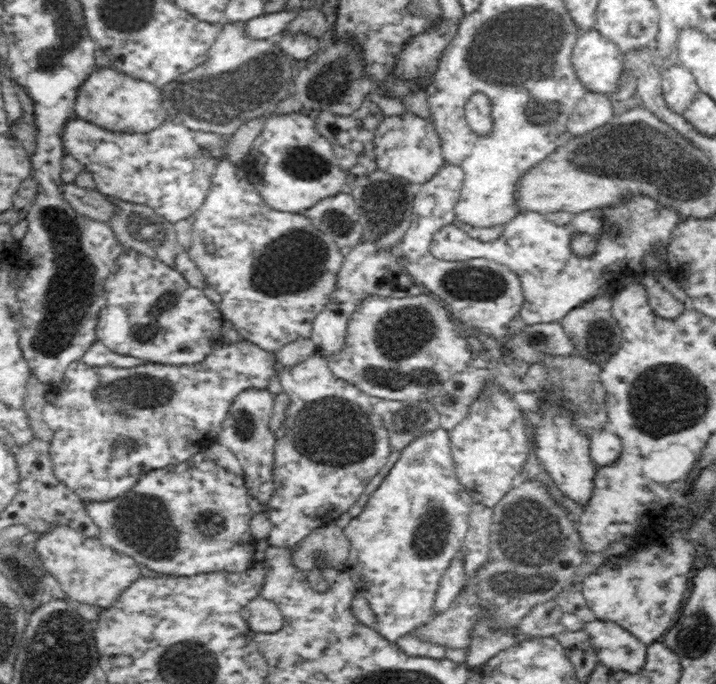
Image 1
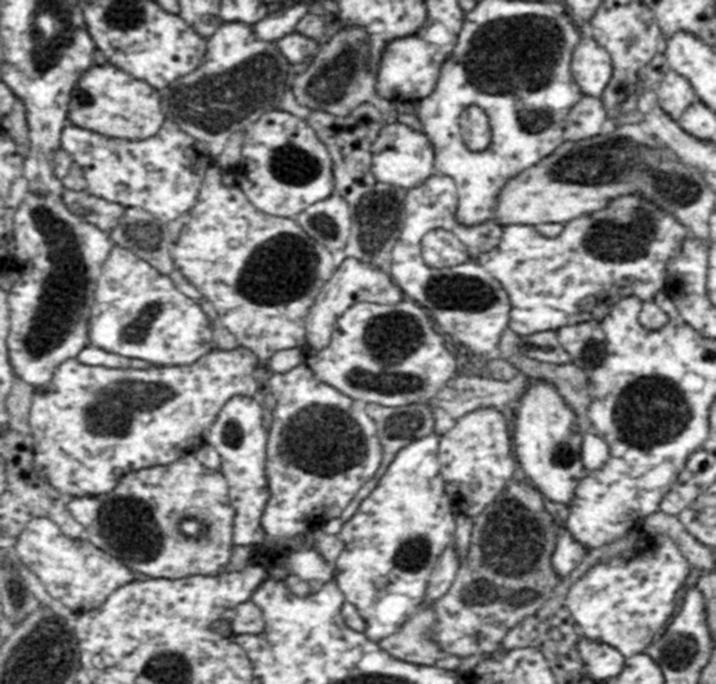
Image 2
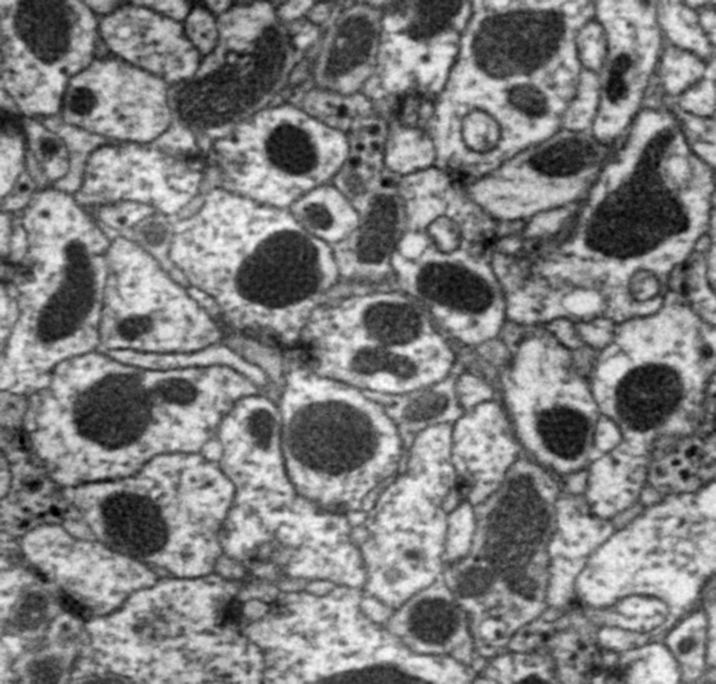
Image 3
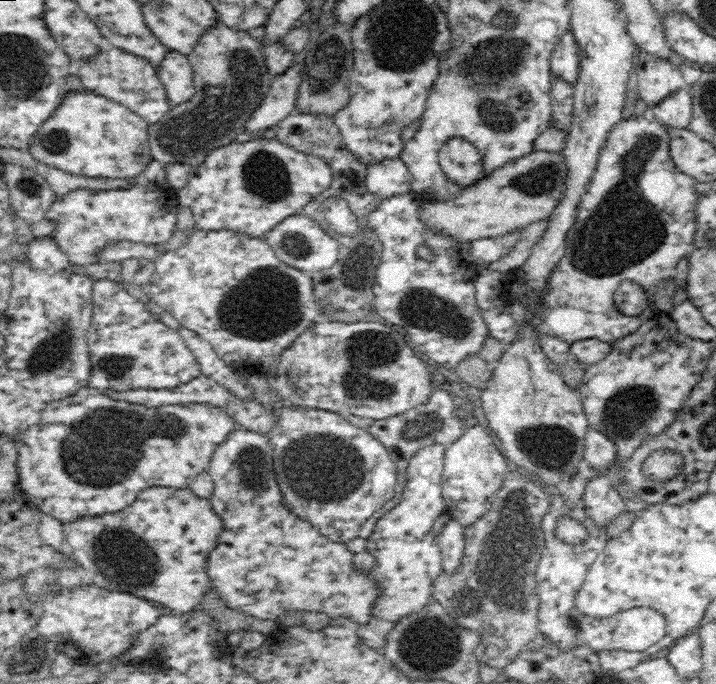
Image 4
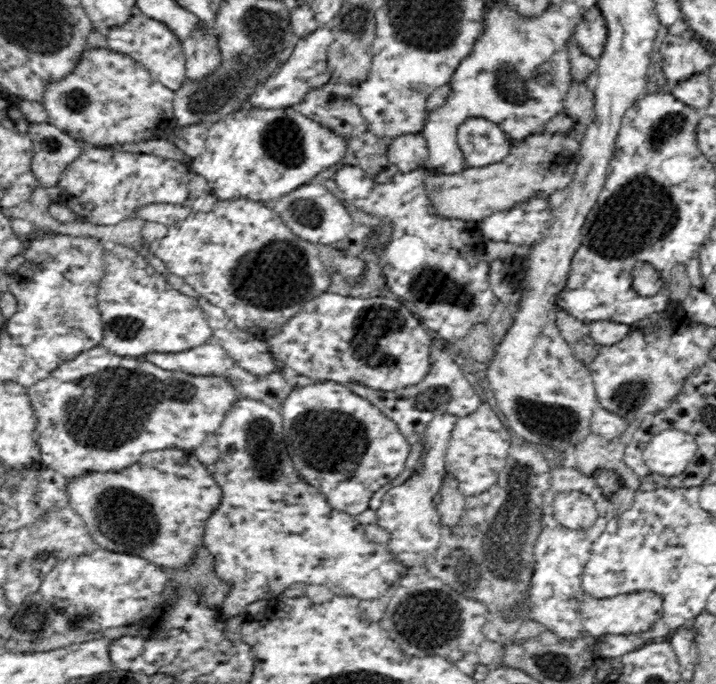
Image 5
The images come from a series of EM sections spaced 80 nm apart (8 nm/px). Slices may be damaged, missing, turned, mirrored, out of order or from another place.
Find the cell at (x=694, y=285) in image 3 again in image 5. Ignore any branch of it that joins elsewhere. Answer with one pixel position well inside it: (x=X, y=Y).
(x=699, y=306)

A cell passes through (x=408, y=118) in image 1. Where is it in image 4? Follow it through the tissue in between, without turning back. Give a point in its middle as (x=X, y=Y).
(x=390, y=178)

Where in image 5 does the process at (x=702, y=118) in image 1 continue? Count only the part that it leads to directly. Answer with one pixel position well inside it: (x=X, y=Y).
(x=696, y=91)

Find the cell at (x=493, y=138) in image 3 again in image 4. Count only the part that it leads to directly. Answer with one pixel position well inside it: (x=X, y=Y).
(x=462, y=163)

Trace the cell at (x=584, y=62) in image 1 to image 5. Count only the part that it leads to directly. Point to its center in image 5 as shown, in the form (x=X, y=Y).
(x=591, y=34)

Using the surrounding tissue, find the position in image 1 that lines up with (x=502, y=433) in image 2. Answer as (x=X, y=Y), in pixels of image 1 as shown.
(x=513, y=424)

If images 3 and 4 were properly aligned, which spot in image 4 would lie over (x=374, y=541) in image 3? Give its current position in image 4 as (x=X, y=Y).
(x=370, y=569)

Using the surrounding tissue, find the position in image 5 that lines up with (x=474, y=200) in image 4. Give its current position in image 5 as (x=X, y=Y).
(x=493, y=177)

